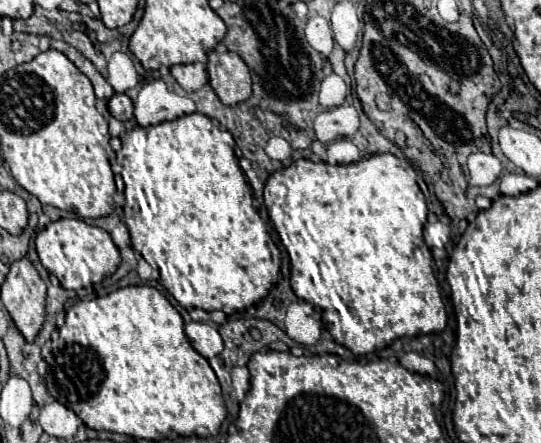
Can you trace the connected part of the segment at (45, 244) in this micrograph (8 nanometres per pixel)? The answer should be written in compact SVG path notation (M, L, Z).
M62 218L62 220L48 224L36 236L36 250L38 250L42 266L50 274L54 274L64 288L80 290L80 292L76 292L80 298L96 296L94 290L86 292L86 284L88 284L86 272L90 272L90 284L98 284L106 276L114 274L120 264L120 252L118 252L116 244L112 242L110 234L102 228L86 224L79 218Z

